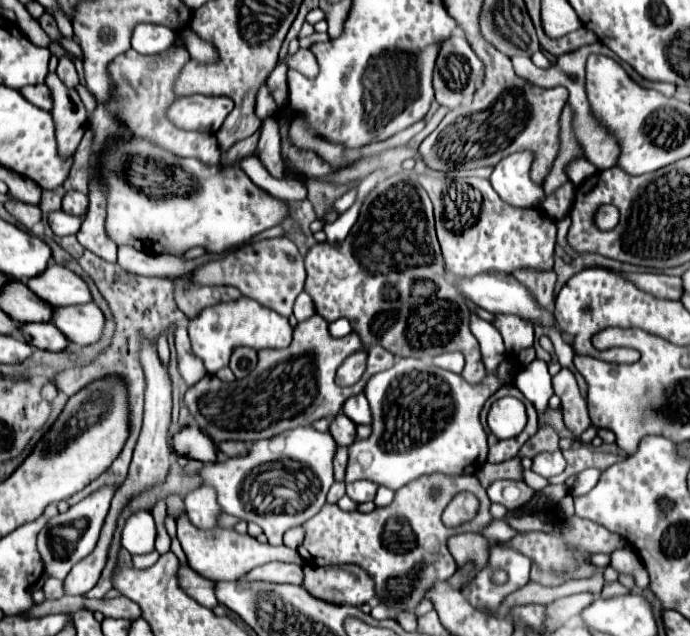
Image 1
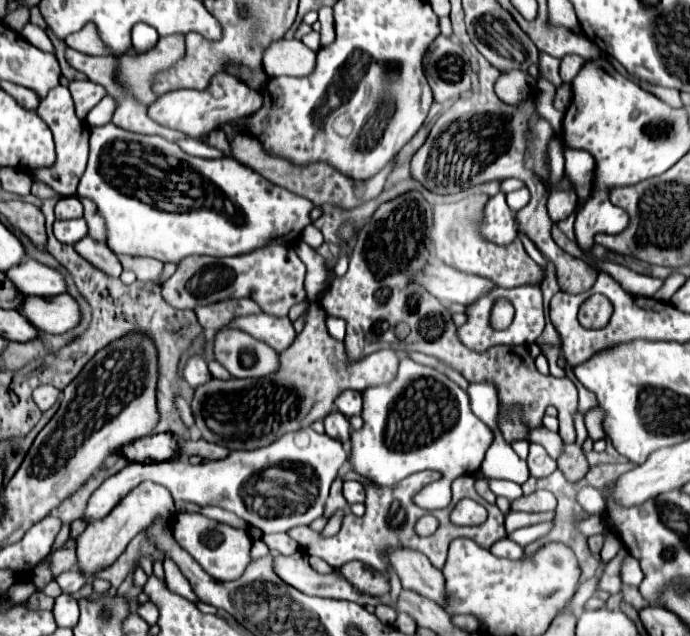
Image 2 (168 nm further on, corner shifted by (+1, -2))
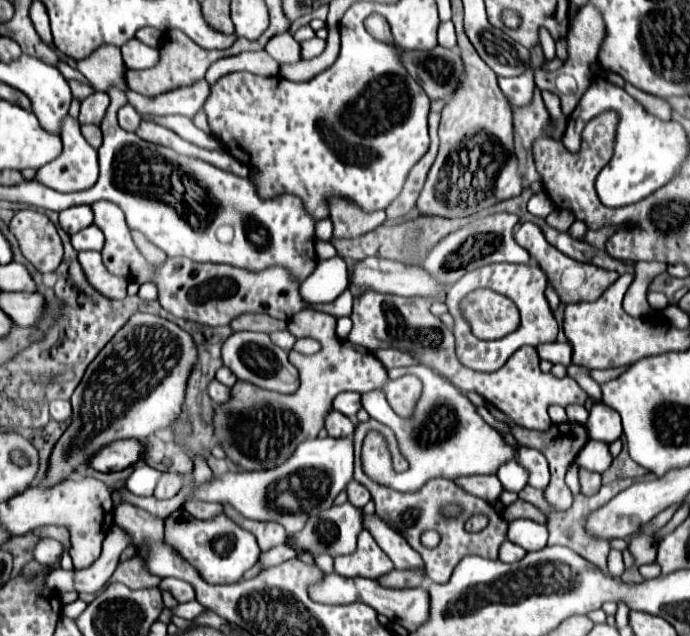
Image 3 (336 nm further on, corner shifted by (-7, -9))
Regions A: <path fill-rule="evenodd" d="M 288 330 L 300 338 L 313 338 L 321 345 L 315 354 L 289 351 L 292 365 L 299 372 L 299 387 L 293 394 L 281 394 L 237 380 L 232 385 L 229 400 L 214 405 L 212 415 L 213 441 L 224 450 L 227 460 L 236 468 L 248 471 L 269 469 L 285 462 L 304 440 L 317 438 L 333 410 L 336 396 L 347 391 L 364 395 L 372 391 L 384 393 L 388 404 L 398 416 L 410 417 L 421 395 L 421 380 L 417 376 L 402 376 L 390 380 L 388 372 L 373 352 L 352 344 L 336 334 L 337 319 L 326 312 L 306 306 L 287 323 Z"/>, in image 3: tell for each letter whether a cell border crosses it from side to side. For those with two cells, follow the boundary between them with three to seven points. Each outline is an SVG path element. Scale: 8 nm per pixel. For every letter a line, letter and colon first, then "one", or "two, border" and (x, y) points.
A: one

